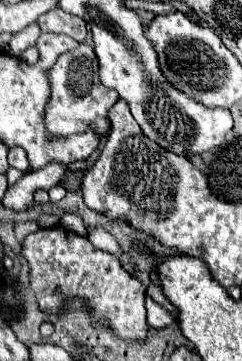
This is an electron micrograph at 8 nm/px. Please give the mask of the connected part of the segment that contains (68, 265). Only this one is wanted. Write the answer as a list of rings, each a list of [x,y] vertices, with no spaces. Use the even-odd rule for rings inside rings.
[[[64,226],[40,228],[28,234],[22,242],[22,256],[30,264],[32,288],[44,312],[62,312],[66,296],[78,296],[92,304],[98,316],[106,318],[120,338],[144,338],[146,306],[144,284],[124,272],[120,262],[102,250],[96,250],[86,238],[78,236]]]

